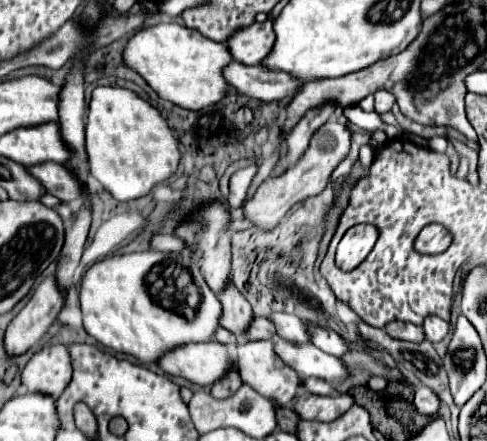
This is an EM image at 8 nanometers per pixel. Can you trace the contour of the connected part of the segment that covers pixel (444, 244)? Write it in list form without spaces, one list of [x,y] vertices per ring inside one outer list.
[[[428,224],[416,236],[414,248],[422,254],[440,254],[450,246],[450,242],[452,242],[452,236],[446,228],[442,228],[442,224]]]

